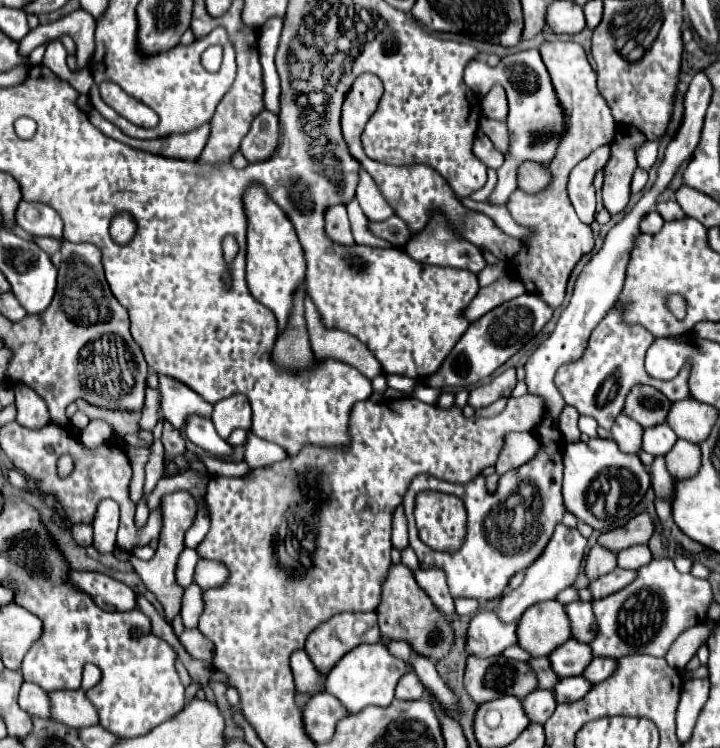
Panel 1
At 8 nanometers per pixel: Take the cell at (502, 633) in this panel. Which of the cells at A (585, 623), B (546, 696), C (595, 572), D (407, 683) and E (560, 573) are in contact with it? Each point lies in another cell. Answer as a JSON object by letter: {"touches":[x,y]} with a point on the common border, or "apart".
{"A":"apart","B":"apart","C":"apart","D":"apart","E":{"touches":[503,620]}}

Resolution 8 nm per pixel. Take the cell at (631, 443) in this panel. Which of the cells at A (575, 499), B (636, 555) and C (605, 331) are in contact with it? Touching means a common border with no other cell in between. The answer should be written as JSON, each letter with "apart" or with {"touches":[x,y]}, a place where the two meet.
{"A":{"touches":[620,448]},"B":"apart","C":{"touches":[615,420]}}

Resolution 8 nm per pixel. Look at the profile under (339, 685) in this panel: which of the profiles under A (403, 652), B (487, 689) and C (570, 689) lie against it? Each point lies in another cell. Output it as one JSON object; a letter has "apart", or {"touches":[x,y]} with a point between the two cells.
{"A":{"touches":[394,655]},"B":"apart","C":"apart"}

